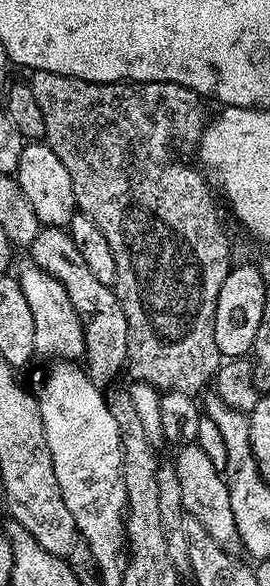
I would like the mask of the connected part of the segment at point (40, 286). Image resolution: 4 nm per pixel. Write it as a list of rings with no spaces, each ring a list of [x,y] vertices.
[[[33,264],[19,265],[16,270],[16,277],[20,288],[24,290],[24,297],[28,300],[28,308],[32,308],[32,321],[36,324],[36,344],[35,351],[39,355],[47,354],[48,357],[54,358],[50,360],[78,360],[86,353],[86,345],[84,344],[84,332],[82,325],[78,319],[76,308],[72,308],[72,300],[68,300],[68,292],[60,280],[52,277],[47,270],[41,270],[39,266]]]

